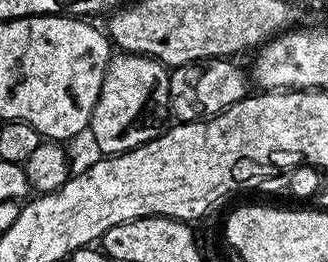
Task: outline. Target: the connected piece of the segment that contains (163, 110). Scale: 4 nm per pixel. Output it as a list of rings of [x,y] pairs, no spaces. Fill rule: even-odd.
[[[119,54],[111,61],[105,74],[99,101],[91,115],[89,136],[95,139],[104,157],[120,156],[164,131],[169,120],[171,72],[154,56]]]

